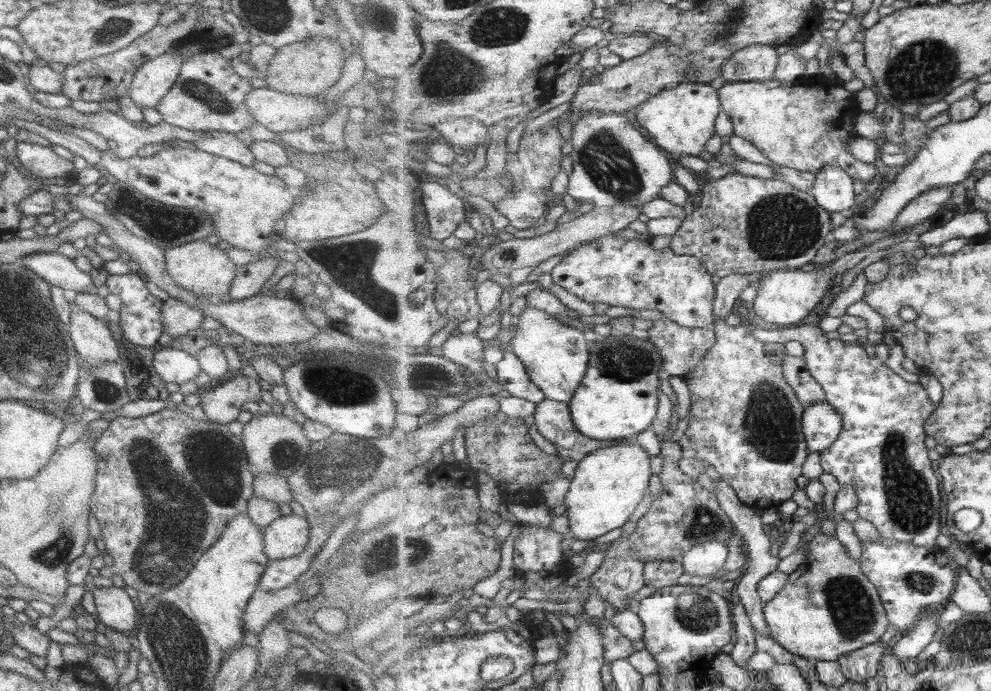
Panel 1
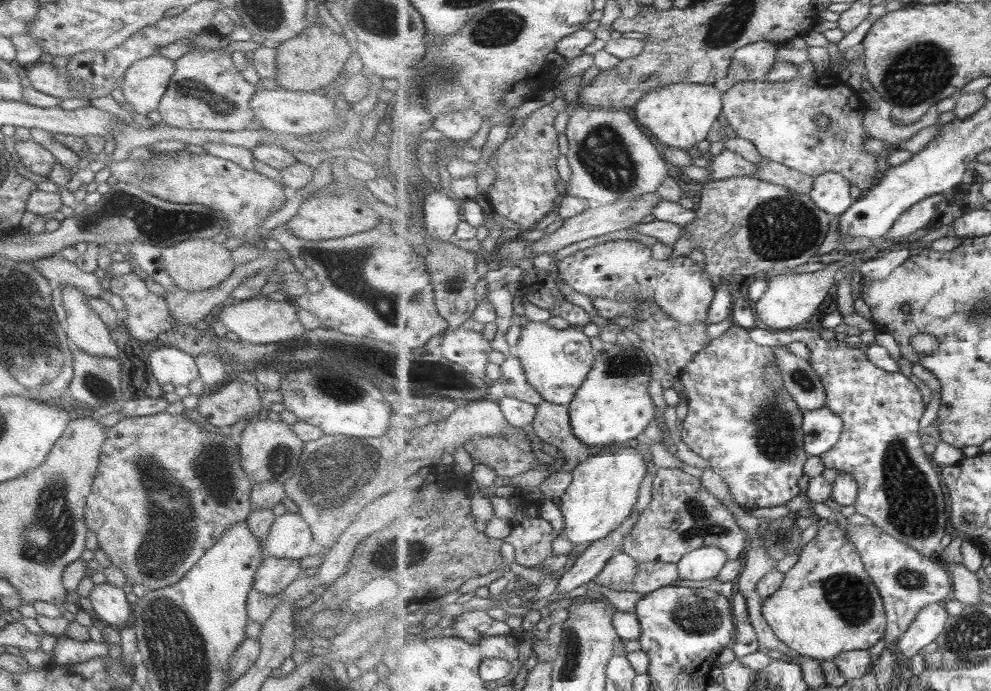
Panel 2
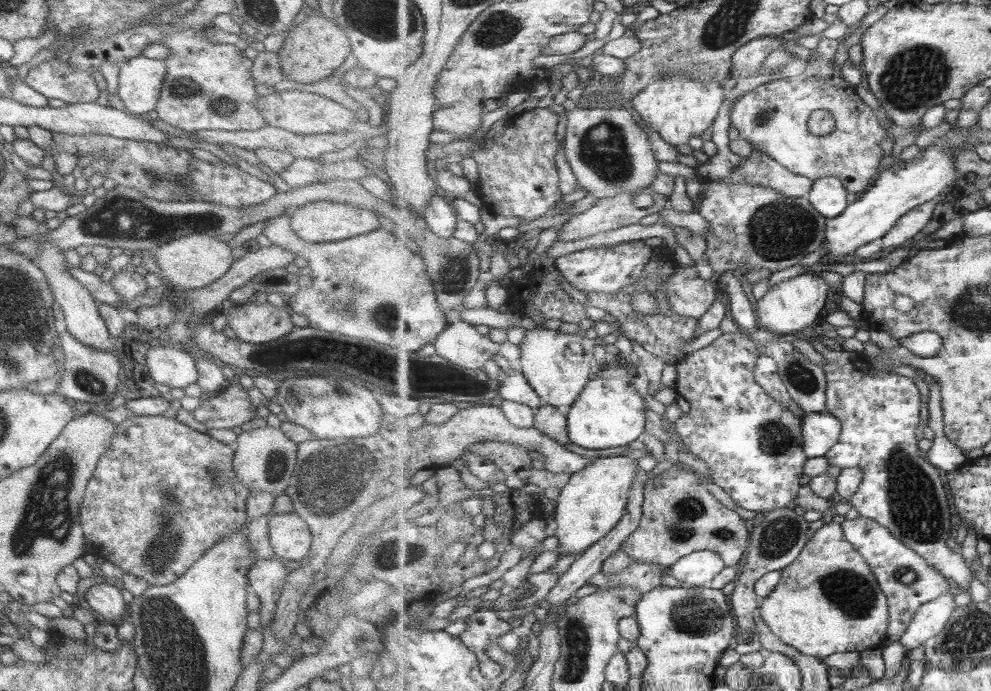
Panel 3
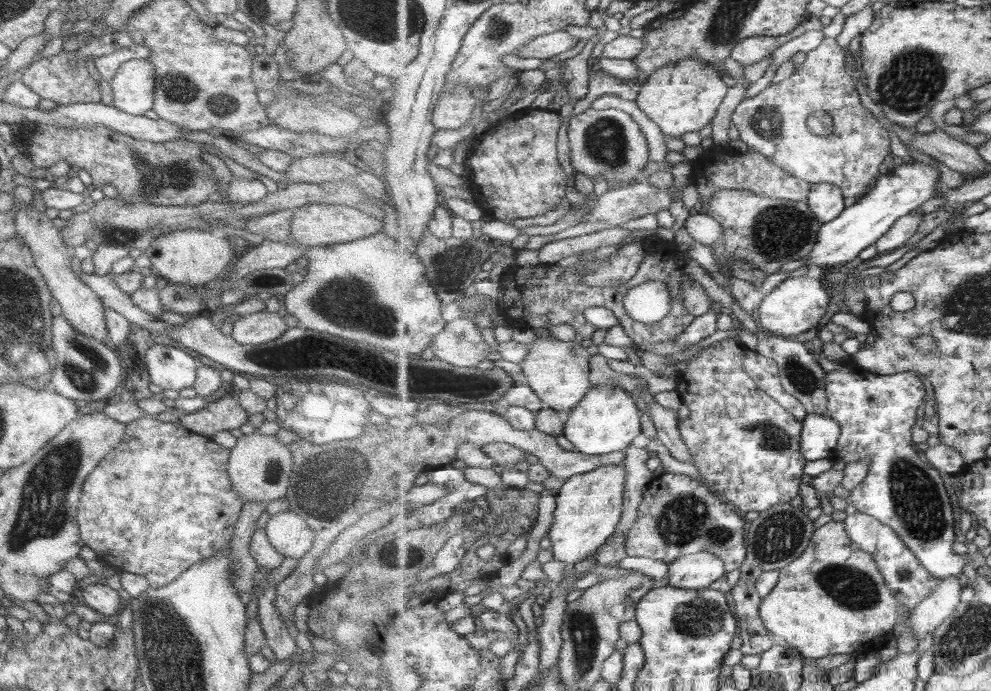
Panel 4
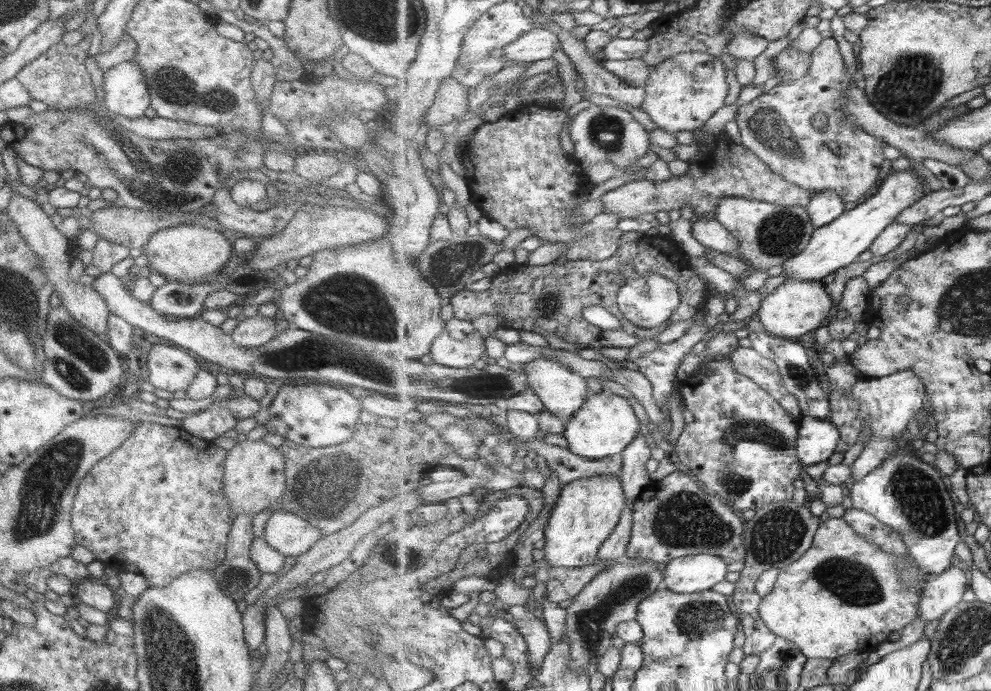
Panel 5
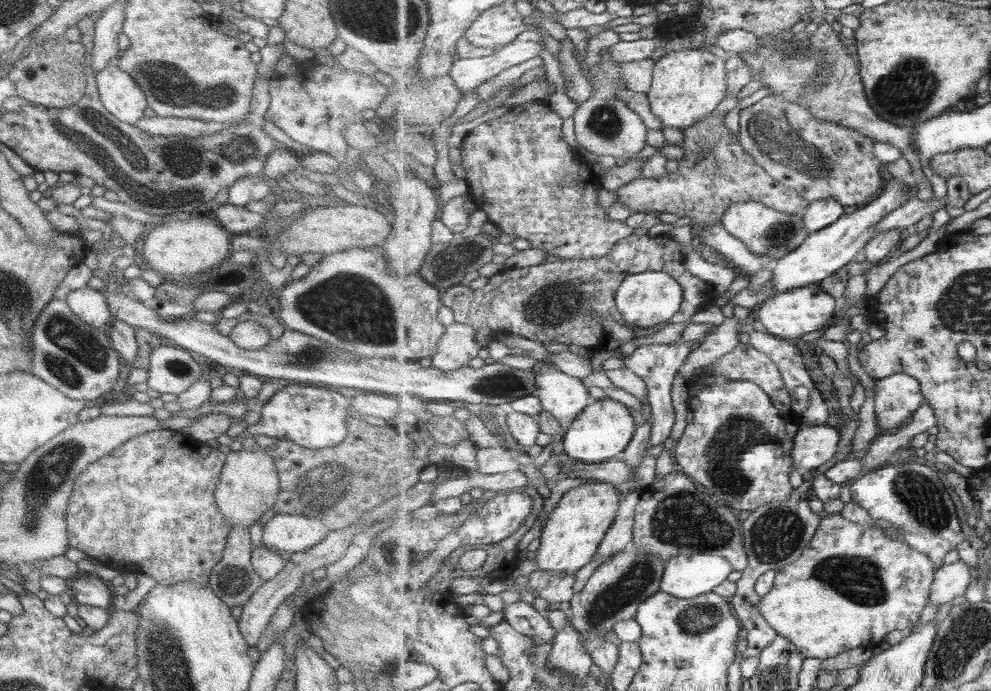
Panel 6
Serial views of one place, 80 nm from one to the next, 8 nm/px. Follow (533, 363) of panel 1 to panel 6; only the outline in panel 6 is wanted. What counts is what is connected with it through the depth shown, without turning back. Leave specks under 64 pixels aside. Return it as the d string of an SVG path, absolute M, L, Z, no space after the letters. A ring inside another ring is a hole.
M553 363L535 370L535 373L537 395L544 410L559 420L565 432L588 406L596 403L581 379L561 372Z

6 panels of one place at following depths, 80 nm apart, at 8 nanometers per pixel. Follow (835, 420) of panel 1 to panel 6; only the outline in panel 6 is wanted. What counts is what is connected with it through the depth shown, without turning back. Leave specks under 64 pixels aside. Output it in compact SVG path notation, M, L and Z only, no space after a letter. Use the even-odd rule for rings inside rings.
M798 425L794 437L795 466L803 466L811 472L817 466L823 466L825 462L833 460L839 451L841 430L833 426L822 425Z

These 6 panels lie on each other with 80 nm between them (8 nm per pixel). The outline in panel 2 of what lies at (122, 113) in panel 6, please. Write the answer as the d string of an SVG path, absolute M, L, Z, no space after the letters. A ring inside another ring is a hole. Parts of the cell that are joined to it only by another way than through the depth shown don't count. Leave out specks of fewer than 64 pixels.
M152 55L131 64L119 84L125 104L143 115L156 110L171 79L173 62L163 56Z

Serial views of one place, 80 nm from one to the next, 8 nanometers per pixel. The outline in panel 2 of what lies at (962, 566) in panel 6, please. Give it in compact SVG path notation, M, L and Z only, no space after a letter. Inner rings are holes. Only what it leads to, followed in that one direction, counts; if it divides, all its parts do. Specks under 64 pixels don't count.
M945 601L935 602L922 608L919 616L896 644L902 656L913 658L931 642L936 643L939 636L945 631L947 621L951 618L945 608Z

